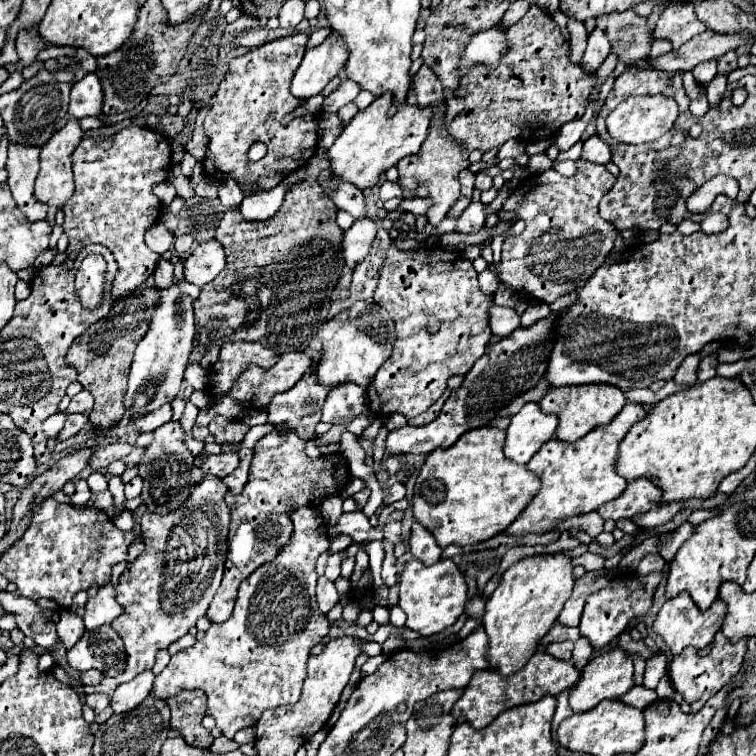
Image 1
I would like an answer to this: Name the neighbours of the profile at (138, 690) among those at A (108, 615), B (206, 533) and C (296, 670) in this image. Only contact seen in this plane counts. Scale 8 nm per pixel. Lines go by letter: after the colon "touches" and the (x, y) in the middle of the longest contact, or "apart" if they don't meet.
A: apart
B: touches (129, 680)
C: touches (152, 685)

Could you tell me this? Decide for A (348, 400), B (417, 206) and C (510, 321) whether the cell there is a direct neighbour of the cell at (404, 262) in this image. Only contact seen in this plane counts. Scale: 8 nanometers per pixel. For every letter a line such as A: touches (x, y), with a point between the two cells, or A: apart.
A: touches (367, 397)
B: apart
C: touches (488, 318)

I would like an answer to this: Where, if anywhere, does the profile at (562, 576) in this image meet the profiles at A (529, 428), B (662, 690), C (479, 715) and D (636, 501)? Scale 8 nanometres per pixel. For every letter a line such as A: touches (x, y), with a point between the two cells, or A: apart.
A: apart
B: apart
C: touches (514, 672)
D: apart

